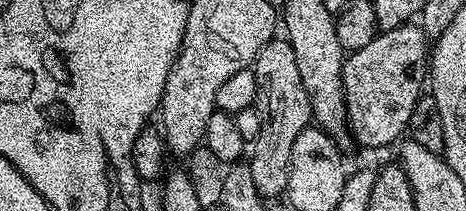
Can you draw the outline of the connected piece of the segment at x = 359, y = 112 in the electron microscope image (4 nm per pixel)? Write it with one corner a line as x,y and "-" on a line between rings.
414,22
380,31
365,49
350,52
344,58
343,92
347,102
347,121
356,144
387,147
408,130
413,109
425,91
428,59
429,36

